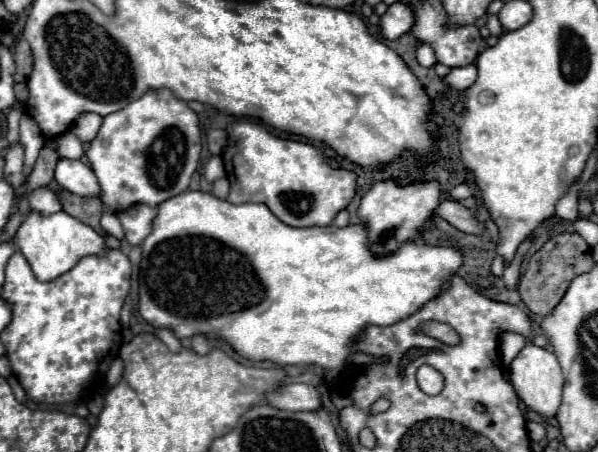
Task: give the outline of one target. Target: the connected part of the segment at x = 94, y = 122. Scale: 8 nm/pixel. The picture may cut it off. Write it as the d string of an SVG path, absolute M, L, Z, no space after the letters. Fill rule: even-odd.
M83 113L71 127L71 133L77 135L81 141L93 141L101 123L103 123L103 117L99 117L97 113Z

